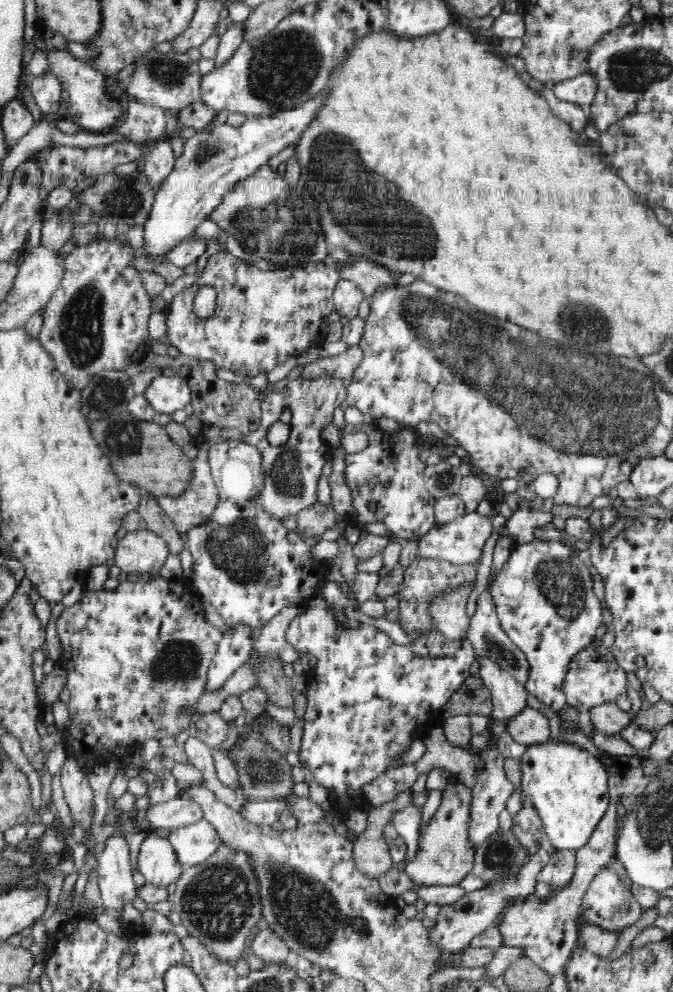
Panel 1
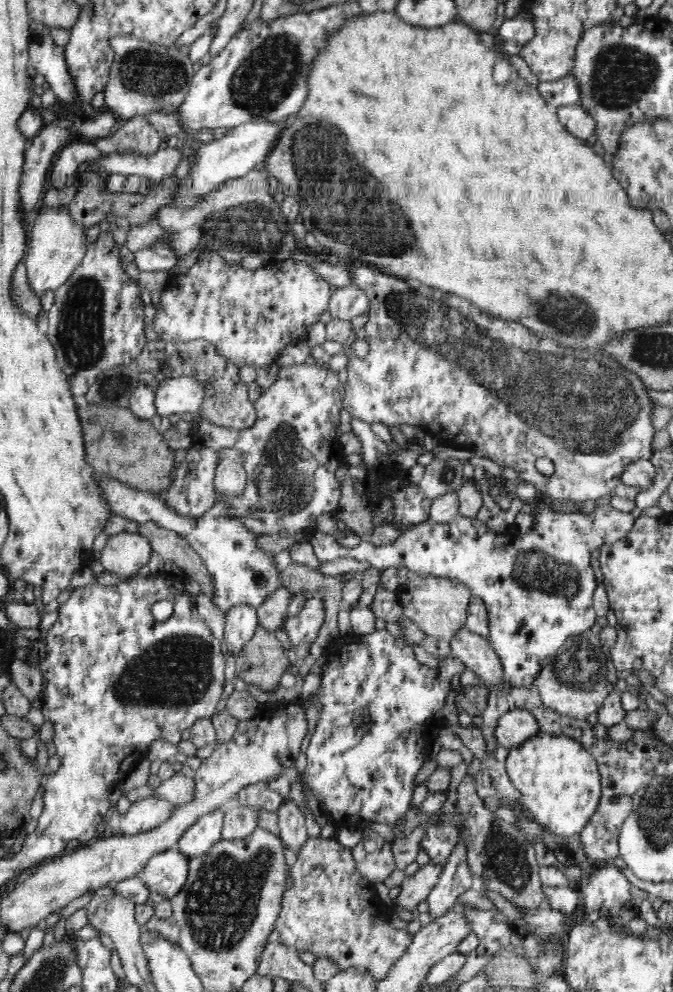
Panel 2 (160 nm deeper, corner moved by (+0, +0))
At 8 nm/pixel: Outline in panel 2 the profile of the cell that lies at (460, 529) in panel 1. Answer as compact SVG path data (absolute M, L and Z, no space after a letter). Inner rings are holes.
M539 496L534 503L536 505L535 508L537 509L537 513L534 514L534 526L532 530L523 535L519 534L514 539L504 538L502 535L499 535L493 529L489 528L487 523L481 522L476 517L467 518L462 515L459 515L455 520L452 520L447 524L439 524L429 519L426 523L420 524L415 528L407 529L406 531L402 530L400 536L398 536L395 542L382 547L376 547L368 541L364 542L360 540L360 543L357 546L354 546L354 548L348 548L349 546L347 545L338 544L335 540L336 536L330 536L330 534L320 532L317 533L315 541L319 557L319 565L327 564L328 562L335 562L339 559L352 558L356 560L368 560L373 565L374 569L378 569L382 572L388 568L404 566L405 568L408 568L410 572L424 573L426 575L431 575L432 577L446 577L466 583L466 585L470 587L472 594L480 597L484 601L486 609L488 609L491 633L489 643L492 645L494 651L498 653L504 673L507 674L512 686L534 690L536 689L536 680L538 680L538 678L540 678L540 674L542 674L543 663L553 654L558 653L562 646L568 642L568 639L572 639L572 636L583 635L584 633L590 631L590 628L597 623L596 619L598 616L596 616L596 610L594 610L594 604L592 602L594 602L594 591L599 583L596 581L596 577L594 577L595 572L591 567L592 551L600 549L600 546L612 545L613 543L618 542L620 538L624 538L624 536L632 530L633 525L635 524L634 516L632 516L632 514L627 512L627 510L623 512L615 510L610 504L602 507L596 506L592 514L586 514L582 512L554 512L554 510L552 510L552 506L550 505L550 501L546 500L545 497Z

